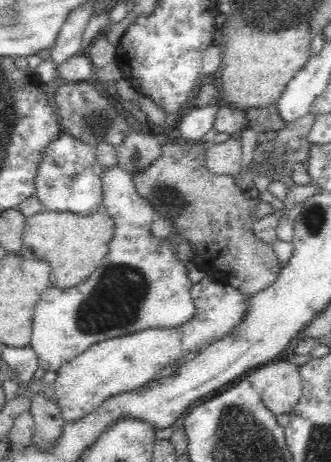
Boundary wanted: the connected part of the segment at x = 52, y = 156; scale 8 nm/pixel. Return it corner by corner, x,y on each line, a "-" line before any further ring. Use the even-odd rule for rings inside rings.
63,133
58,140
50,142
44,158
38,168
38,176
34,180
35,195
48,210
75,212
86,216
102,210
103,196
101,175
104,169
95,158
95,148
78,140
74,136

